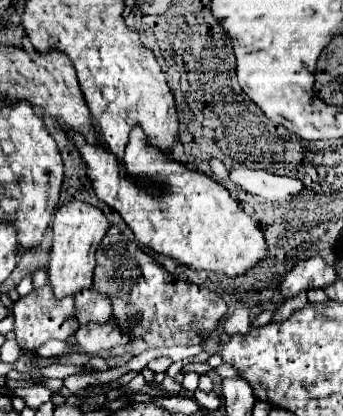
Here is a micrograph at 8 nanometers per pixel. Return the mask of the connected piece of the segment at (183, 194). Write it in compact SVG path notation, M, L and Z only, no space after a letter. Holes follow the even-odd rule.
M134 129L126 145L126 177L120 177L120 163L110 151L106 151L104 145L86 145L84 137L74 133L68 135L74 139L74 145L86 161L88 177L98 199L122 215L144 249L152 249L180 261L192 271L212 271L226 277L240 277L268 257L268 245L260 227L250 215L246 215L230 191L212 177L166 157L160 149L146 145L142 129ZM138 179L162 185L162 193L146 193L138 185Z

